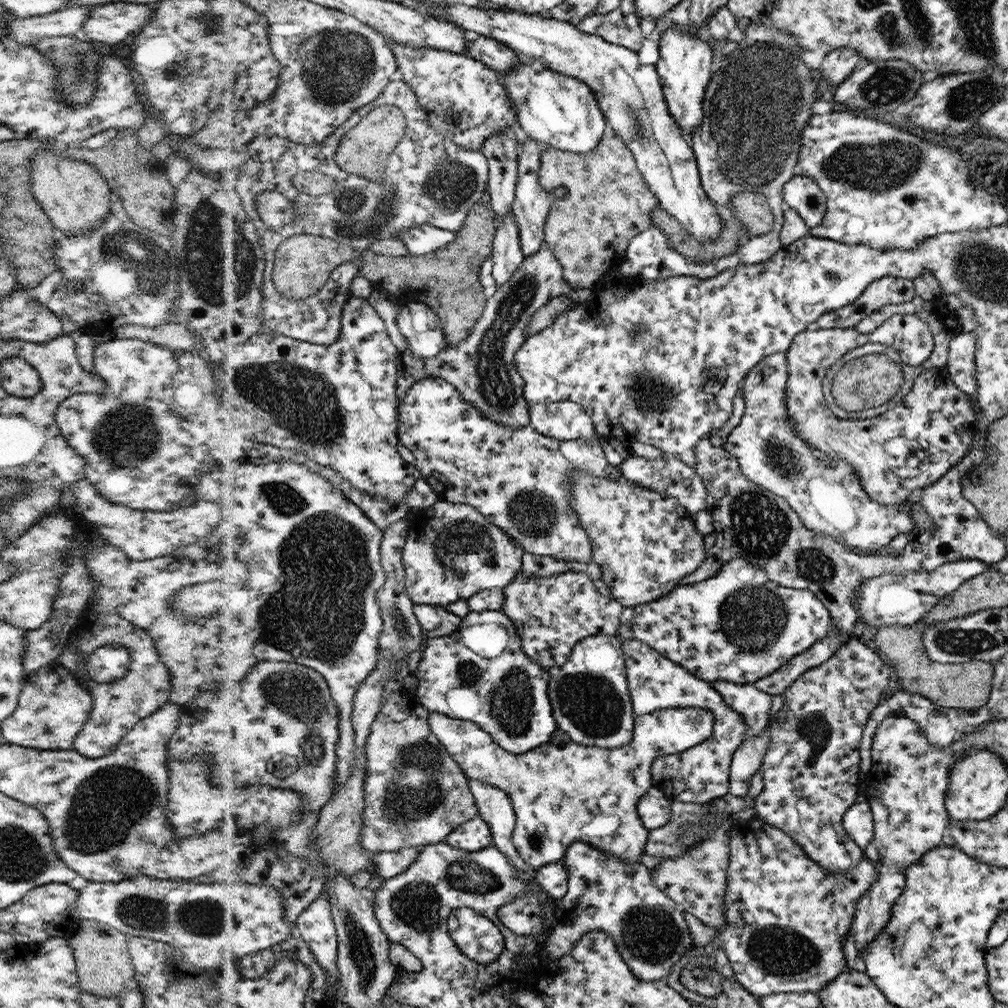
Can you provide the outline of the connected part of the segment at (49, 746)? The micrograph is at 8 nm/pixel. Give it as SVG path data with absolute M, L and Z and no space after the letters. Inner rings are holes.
M57 660L49 662L33 674L30 674L27 681L23 683L17 700L17 710L9 716L3 726L6 742L49 751L70 750L76 735L89 719L92 707L93 698L91 692L76 678L76 675L70 674L69 670L64 671L63 666Z

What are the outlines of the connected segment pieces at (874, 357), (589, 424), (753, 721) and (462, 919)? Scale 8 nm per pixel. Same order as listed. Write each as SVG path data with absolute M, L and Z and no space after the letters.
M870 354L850 360L834 375L832 395L840 408L850 412L859 412L886 404L898 393L903 383L902 365L896 364L884 354Z
M576 402L534 404L529 407L535 432L556 440L594 440L595 424Z
M717 680L712 683L730 708L740 713L747 724L746 738L755 737L770 723L772 695L756 688L753 683L736 684L734 681Z
M472 908L455 911L449 928L459 947L480 964L488 964L504 950L504 937L499 928Z

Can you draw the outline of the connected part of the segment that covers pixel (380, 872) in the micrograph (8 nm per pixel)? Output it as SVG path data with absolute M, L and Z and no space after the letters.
M424 846L404 848L398 852L376 853L372 873L382 879L395 878L408 871L412 864L418 862L422 850L424 850Z

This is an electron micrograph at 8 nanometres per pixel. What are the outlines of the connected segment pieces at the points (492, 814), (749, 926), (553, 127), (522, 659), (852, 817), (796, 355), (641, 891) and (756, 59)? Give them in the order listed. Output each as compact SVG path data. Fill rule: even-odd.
M470 778L475 803L478 805L479 816L486 820L493 837L492 845L501 853L506 855L510 865L522 873L530 872L530 877L535 878L534 871L530 869L522 856L516 853L512 844L516 815L511 805L510 797L505 790L500 790L487 782L472 780Z
M735 818L730 830L731 837L731 853L730 853L730 868L727 870L727 888L726 900L724 900L724 926L718 929L718 938L721 940L722 948L727 952L730 958L732 969L735 972L736 981L740 982L748 992L756 997L780 994L785 992L817 992L823 989L826 984L830 984L832 980L836 980L836 976L840 976L846 970L847 957L843 953L843 942L851 926L854 924L856 906L863 898L872 882L878 879L878 871L876 865L866 859L866 854L863 854L863 860L860 861L858 867L848 871L848 873L828 873L828 870L820 867L815 861L812 861L807 855L803 846L798 845L793 837L788 836L788 833L783 829L776 828L771 824L766 824L759 818L742 819Z
M518 53L521 61L505 74L501 74L503 87L506 88L507 95L510 96L513 110L519 121L520 128L533 138L534 141L545 142L550 147L554 147L566 152L586 154L596 150L600 139L603 138L604 128L606 128L606 116L599 107L595 93L584 84L584 81L560 74L548 68L542 59L530 57L524 53Z
M502 610L471 612L465 622L472 620L472 648L466 644L462 630L452 635L428 639L416 661L420 700L432 713L440 713L455 719L469 720L478 724L492 736L500 748L514 753L525 753L546 744L557 728L548 698L550 671L523 652L519 629Z
M860 793L855 804L843 816L843 824L859 848L867 848L872 843L876 826L870 798L866 794Z
M894 315L884 321L875 331L869 333L861 333L855 327L852 328L825 328L818 329L814 327L807 328L804 332L796 335L794 342L788 347L787 358L790 362L791 378L788 380L787 392L787 412L788 419L794 427L797 435L816 450L816 454L824 458L824 462L828 465L837 464L838 461L844 460L855 469L856 476L859 477L860 485L863 486L864 492L874 501L878 501L883 506L895 506L895 504L904 503L910 498L910 494L916 489L928 488L930 484L934 484L948 469L956 466L962 459L970 454L970 446L972 446L972 430L976 424L976 406L972 404L972 400L968 394L964 393L956 386L951 374L945 367L930 368L916 376L912 389L904 398L902 403L894 408L887 410L884 414L880 414L874 418L865 420L844 420L834 416L833 412L828 408L827 402L823 394L823 381L830 369L839 358L842 358L847 352L851 352L858 346L870 344L870 342L880 342L893 346L896 351L900 350L902 354L902 365L918 367L922 365L928 357L932 355L934 348L934 338L930 332L928 324L924 323L917 315ZM918 340L918 358L904 358L904 352L908 356L910 346ZM900 436L917 440L920 448L924 452L928 452L928 467L924 468L922 473L913 478L901 478L891 474L886 465L886 454L883 446L888 440Z
M584 842L572 843L571 847L567 849L567 853L564 856L564 867L568 870L568 877L570 878L567 883L567 895L563 899L556 899L556 912L554 912L554 926L551 930L550 943L543 947L540 958L544 958L543 966L551 966L552 963L558 957L561 957L565 952L568 952L577 942L577 940L588 931L593 931L594 929L600 929L605 933L608 933L613 941L617 944L618 952L621 954L621 957L624 959L624 962L630 968L630 971L634 976L640 978L644 981L650 980L660 980L660 982L667 982L668 975L671 972L673 966L676 962L680 960L680 957L688 950L693 944L693 937L691 936L690 925L686 923L686 920L683 916L683 911L681 908L677 910L678 904L674 903L664 892L662 892L653 882L652 876L650 876L650 870L642 865L642 859L636 861L636 863L624 863L622 859L616 858L610 854L606 853L592 847L592 844Z
M763 14L759 19L751 21L743 32L744 38L737 45L732 45L734 54L732 54L732 60L730 60L730 66L732 66L732 68L730 68L730 72L728 72L728 74L726 74L726 72L716 72L716 74L712 74L711 82L708 83L705 100L703 102L703 122L700 123L700 126L691 134L692 144L694 144L695 158L698 161L699 172L702 175L702 185L706 190L707 196L711 200L714 200L714 202L717 202L720 206L730 208L731 198L734 195L738 195L739 192L742 191L750 191L758 194L762 193L770 204L771 211L775 218L775 226L772 227L770 232L767 232L765 235L758 236L751 236L749 230L745 230L745 228L740 232L740 247L736 254L743 260L744 265L758 264L770 260L782 249L783 245L781 244L779 236L782 231L782 222L784 222L785 219L782 218L782 214L785 212L778 210L782 204L785 204L785 202L782 202L782 190L785 190L785 187L787 186L786 182L792 178L792 170L794 170L794 166L799 163L801 136L803 136L804 127L807 126L809 120L813 118L812 104L818 100L818 94L816 94L818 84L816 84L814 76L810 76L810 70L804 66L804 62L796 58L796 54L800 52L797 38L788 34L788 32L782 32L782 30L774 28L771 20L766 20L767 17L768 14Z

